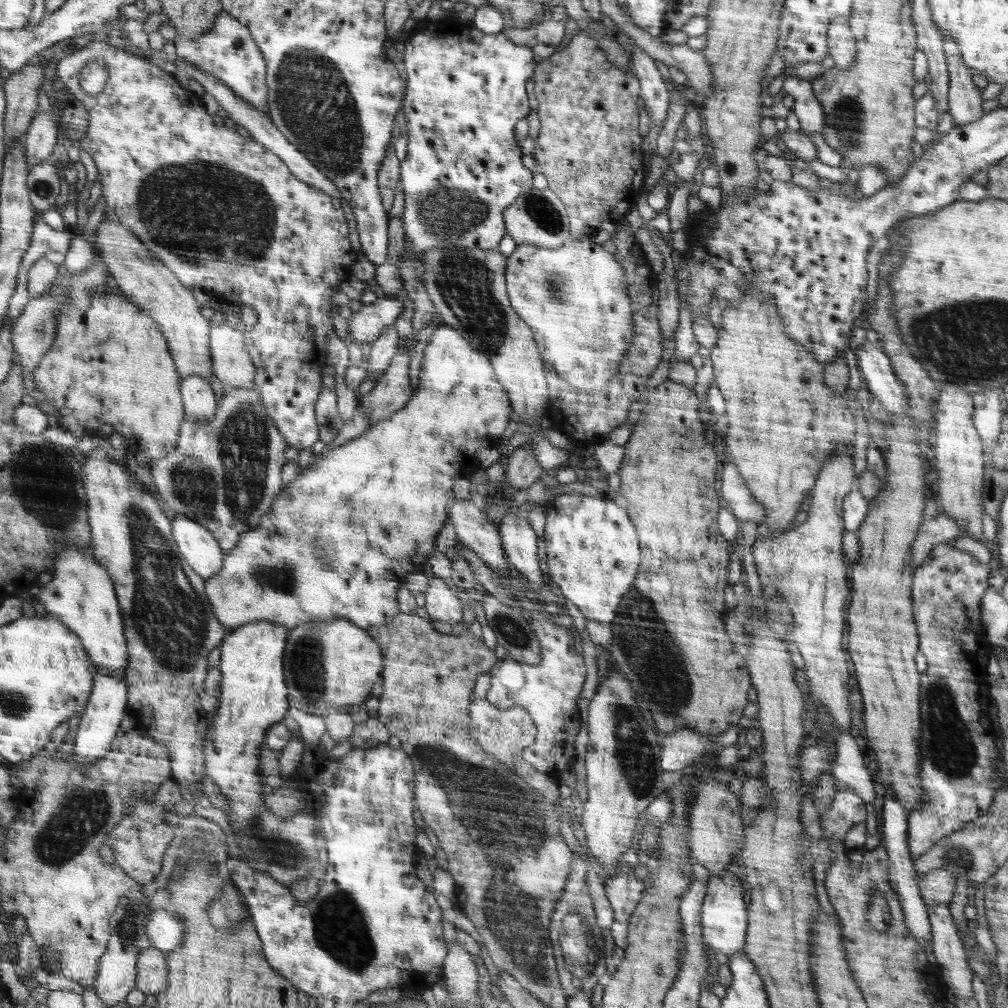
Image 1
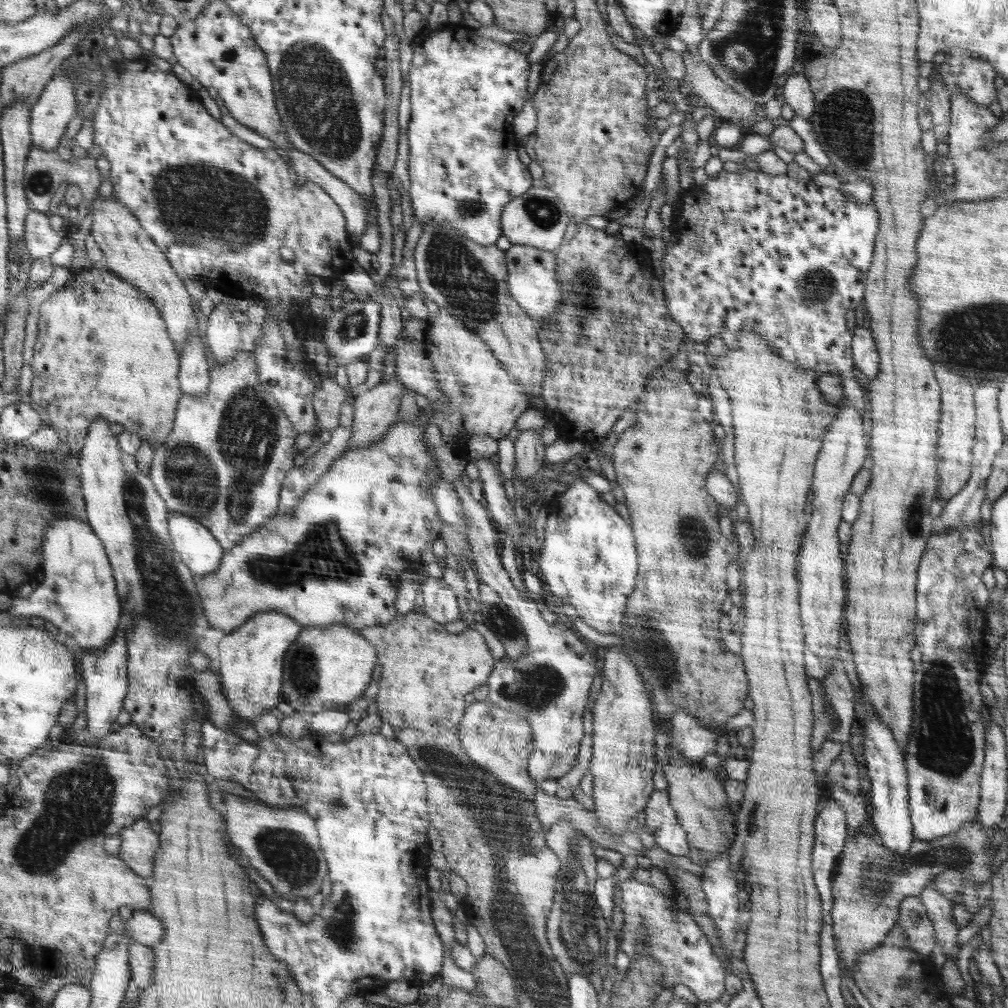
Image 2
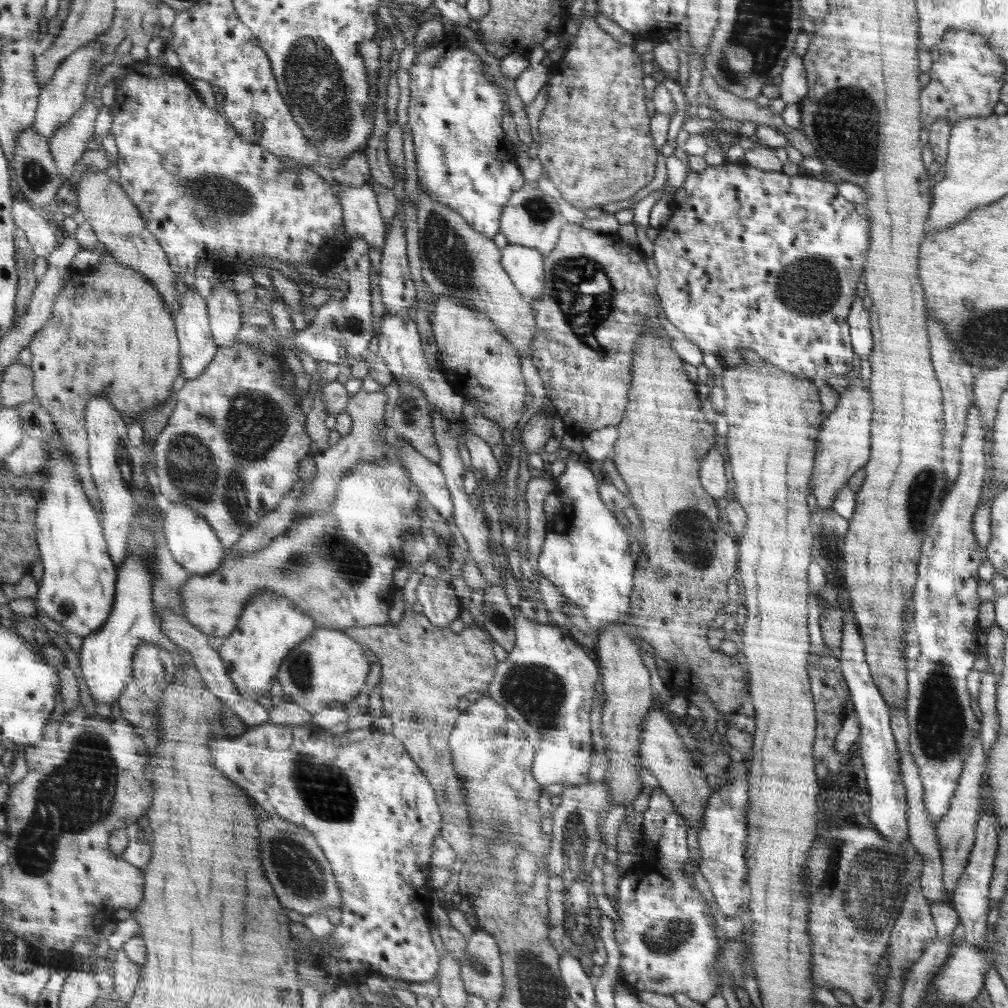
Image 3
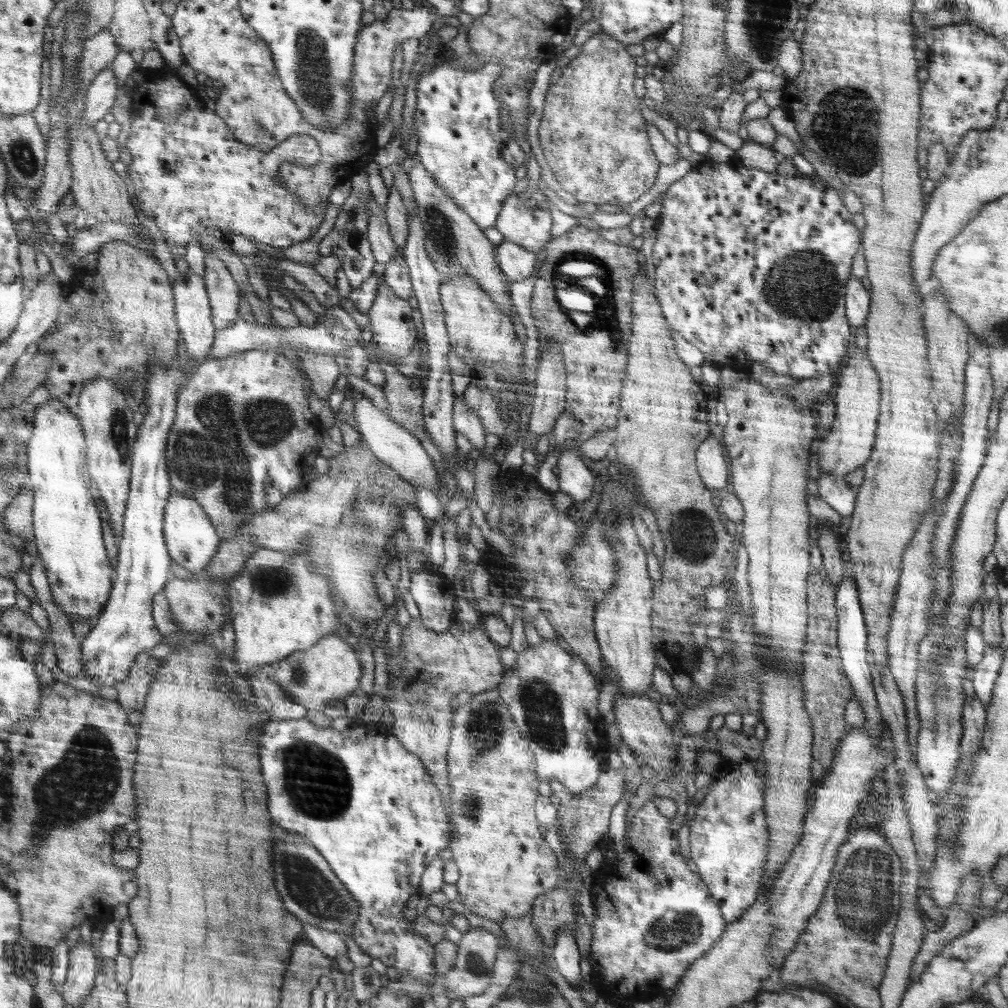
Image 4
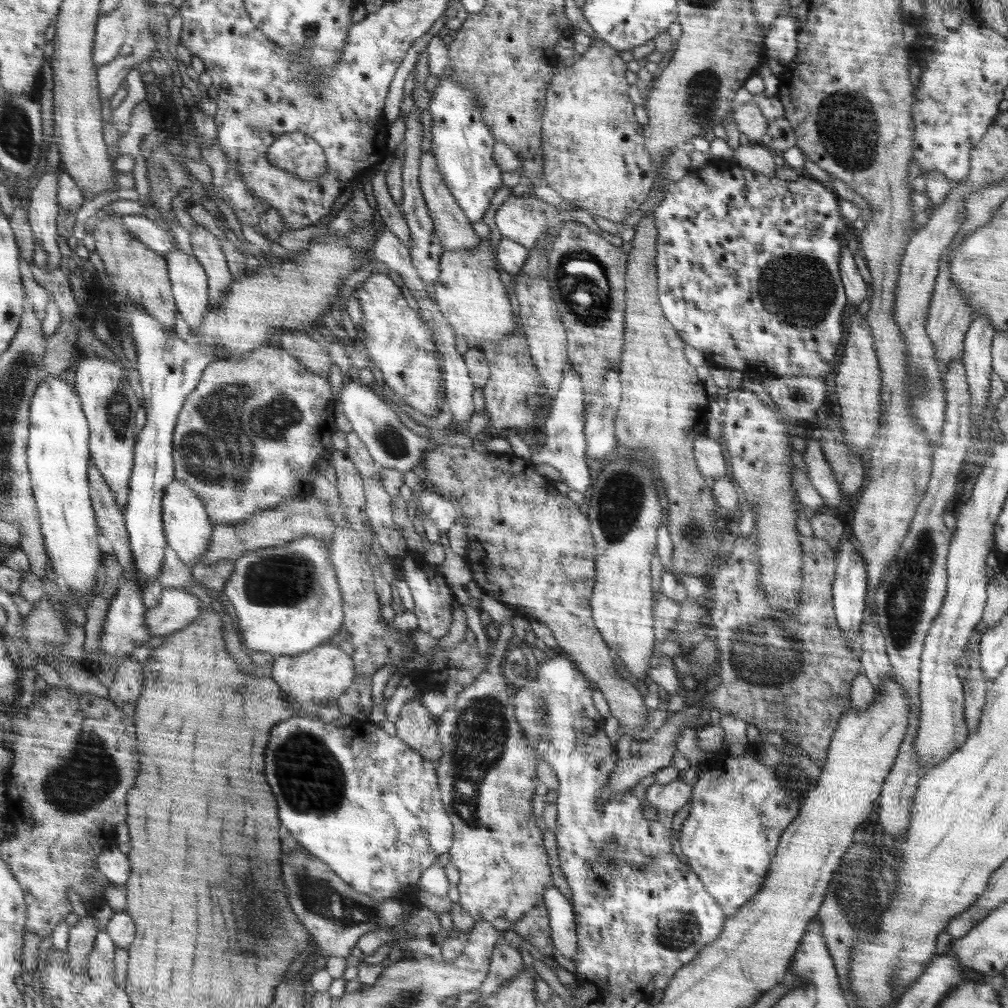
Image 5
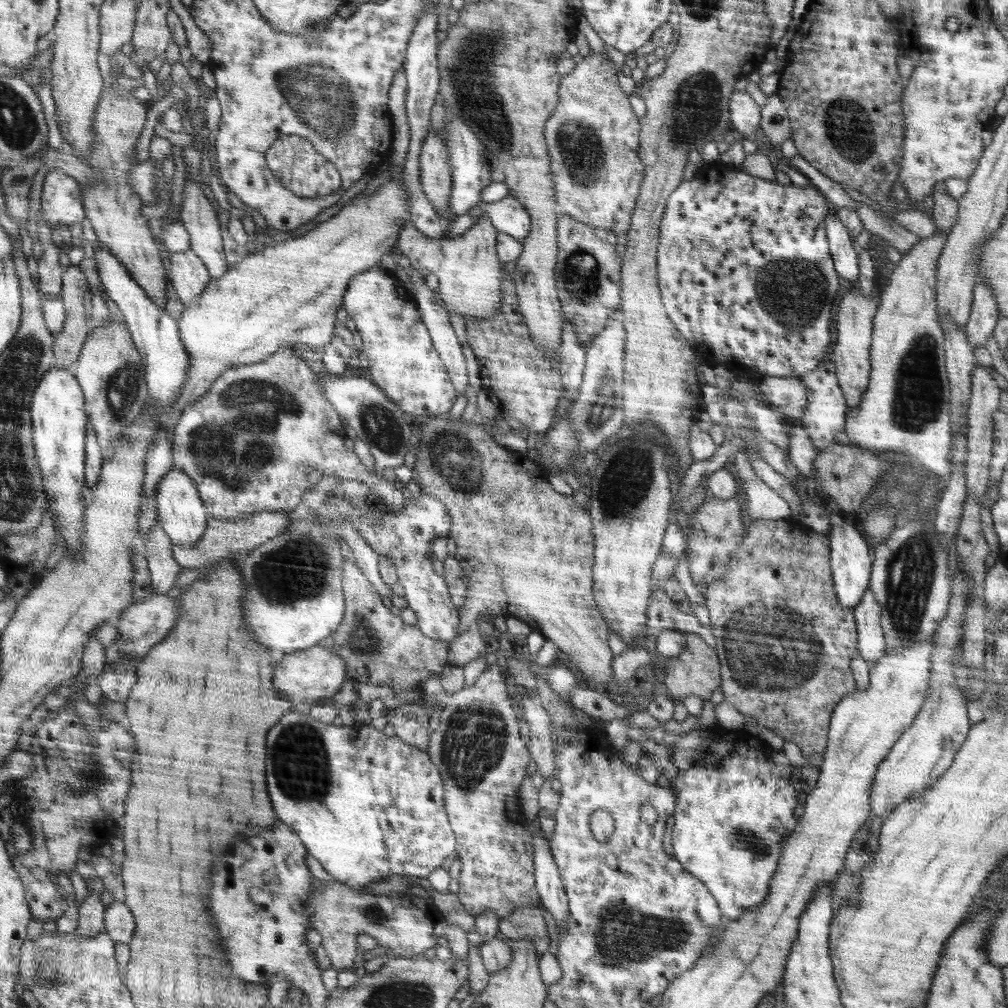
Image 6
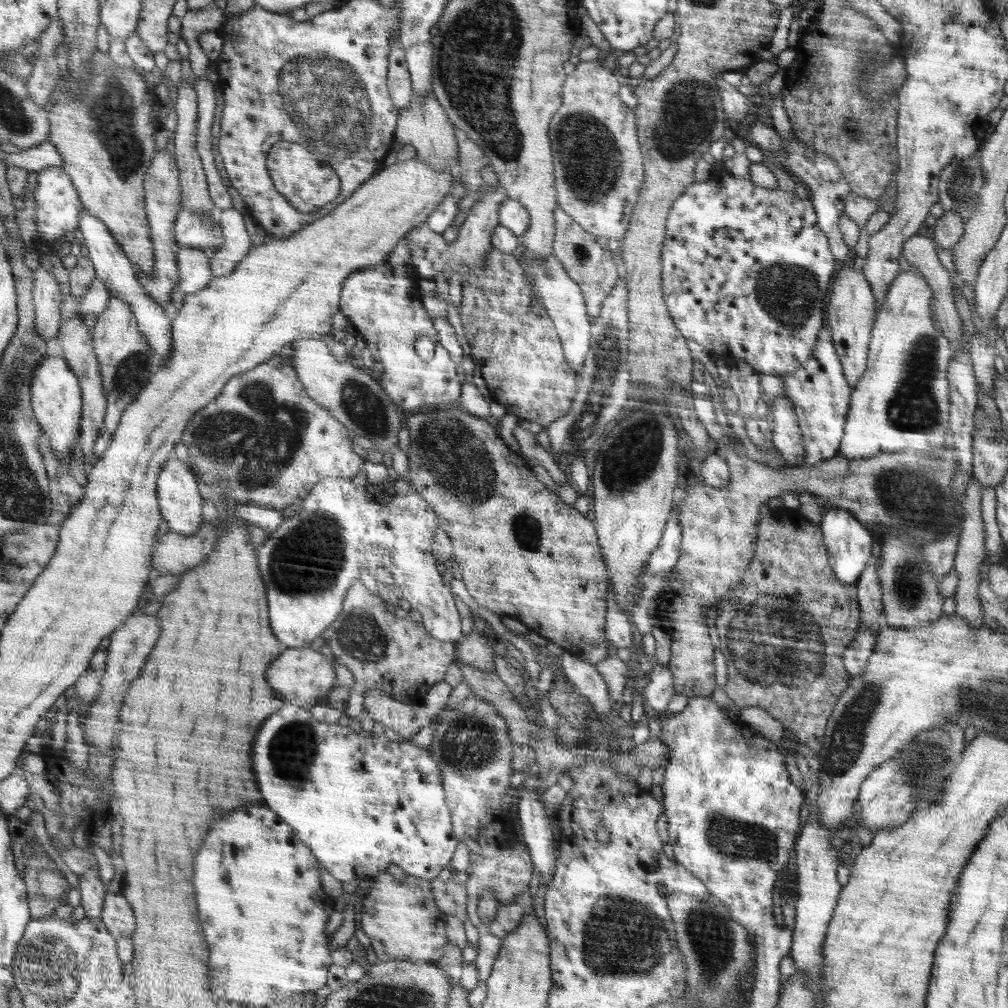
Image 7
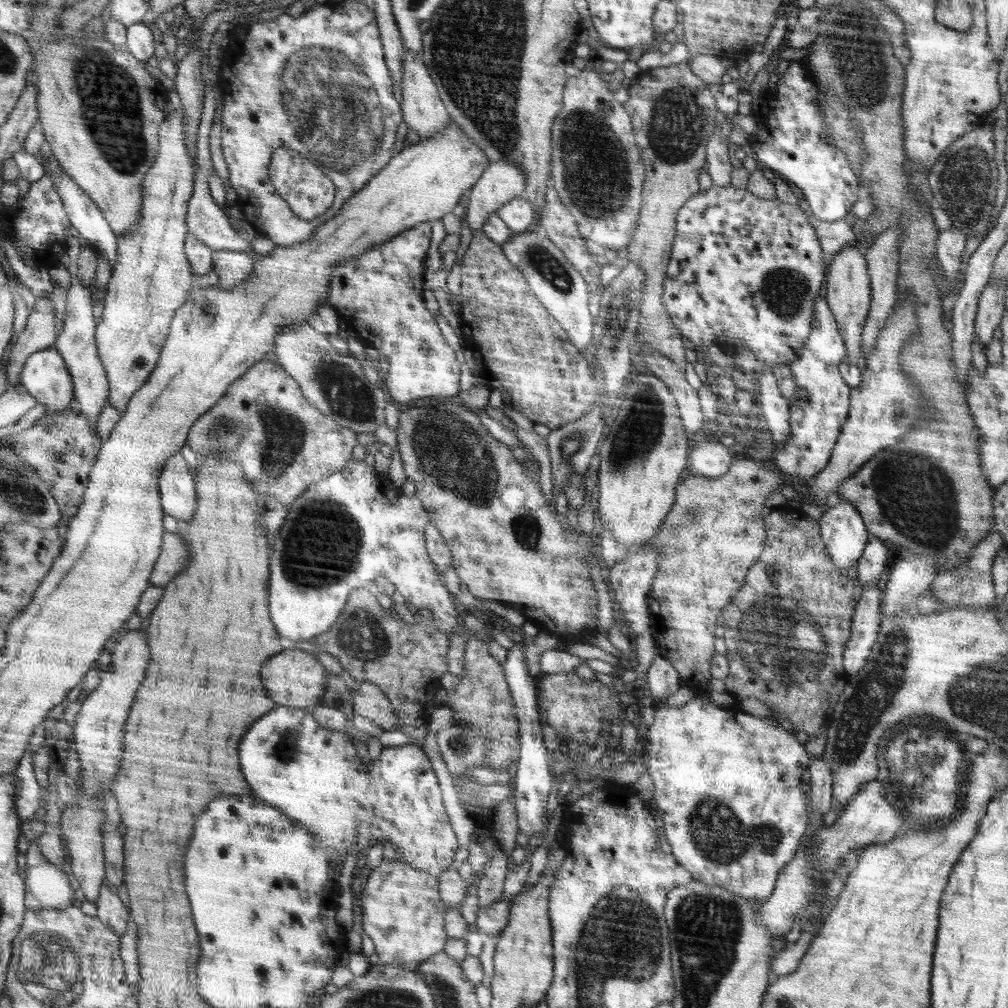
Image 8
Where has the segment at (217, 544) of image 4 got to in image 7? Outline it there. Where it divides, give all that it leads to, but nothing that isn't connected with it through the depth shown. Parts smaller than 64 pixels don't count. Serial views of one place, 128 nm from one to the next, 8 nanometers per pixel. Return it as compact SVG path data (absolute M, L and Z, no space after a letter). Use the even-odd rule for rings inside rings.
M170 458L159 480L162 515L165 520L170 522L172 531L180 532L184 536L198 534L206 523L204 520L204 496L202 496L202 490L200 490L200 484L196 477L188 462Z

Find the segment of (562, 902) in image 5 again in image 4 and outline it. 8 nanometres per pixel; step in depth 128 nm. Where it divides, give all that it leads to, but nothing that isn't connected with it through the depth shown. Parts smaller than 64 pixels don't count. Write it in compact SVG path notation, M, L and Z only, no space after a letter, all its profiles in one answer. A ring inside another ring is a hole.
M562 928L557 934L557 943L552 948L554 958L554 968L566 978L566 982L572 988L578 990L582 979L582 970L580 969L580 960L582 956L578 953L573 932L568 928Z

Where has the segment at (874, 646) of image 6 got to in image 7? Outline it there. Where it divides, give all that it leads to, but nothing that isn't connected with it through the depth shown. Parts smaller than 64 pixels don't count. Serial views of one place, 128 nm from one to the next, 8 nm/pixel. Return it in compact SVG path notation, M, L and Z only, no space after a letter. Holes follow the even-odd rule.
M874 556L869 560L868 566L860 572L857 582L857 596L862 606L862 626L874 632L875 639L882 625L880 614L883 611L882 586L878 580L878 558Z

